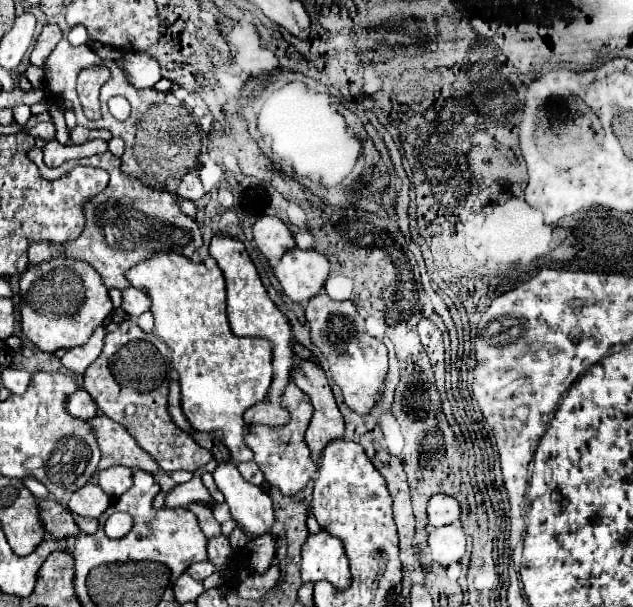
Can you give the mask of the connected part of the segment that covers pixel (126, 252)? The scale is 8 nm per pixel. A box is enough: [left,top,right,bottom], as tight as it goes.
[27,148,201,290]

